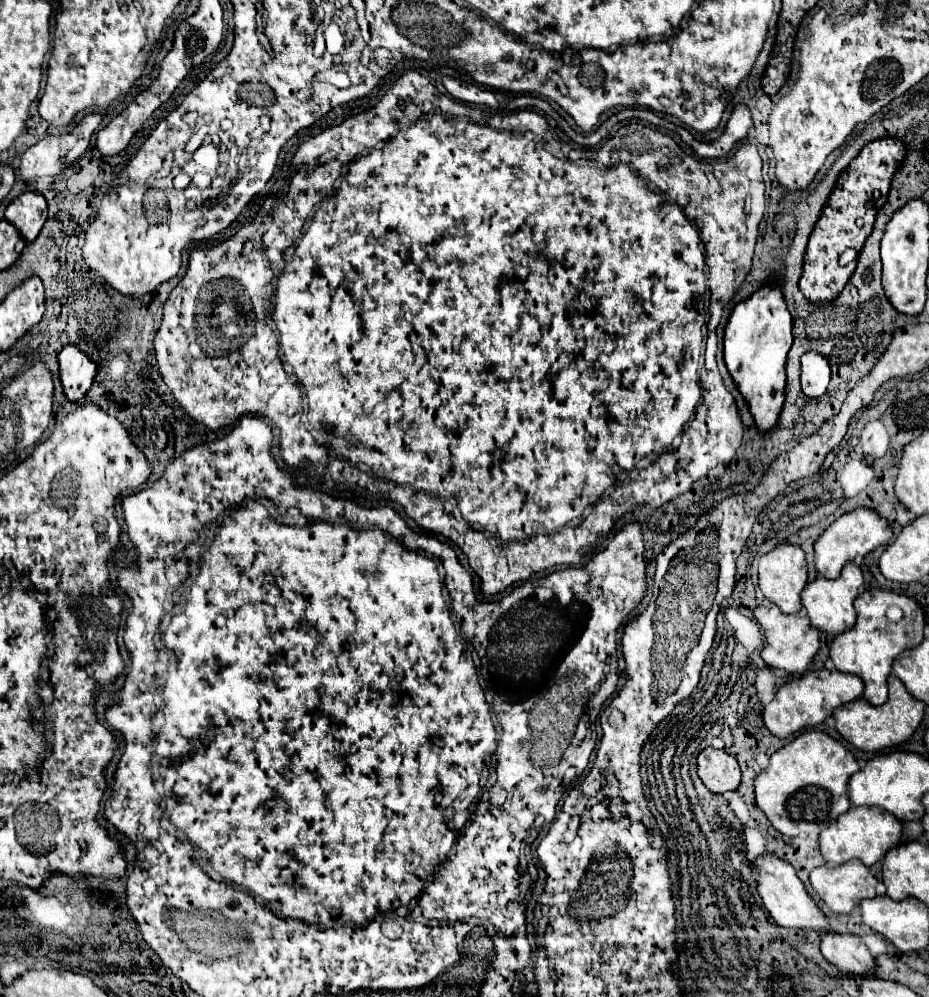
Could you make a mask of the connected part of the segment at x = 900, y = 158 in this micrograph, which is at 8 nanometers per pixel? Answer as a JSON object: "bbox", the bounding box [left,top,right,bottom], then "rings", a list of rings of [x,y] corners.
{"bbox":[799,137,907,303],"rings":[[[891,137],[877,139],[877,141],[867,143],[861,149],[861,153],[849,163],[849,167],[839,175],[835,189],[829,195],[829,201],[811,233],[811,239],[809,239],[809,245],[805,251],[803,277],[799,281],[799,287],[809,301],[815,303],[815,301],[835,299],[843,291],[847,281],[851,279],[851,275],[857,267],[857,261],[843,267],[843,265],[839,265],[839,257],[847,249],[859,251],[863,247],[863,243],[867,241],[867,237],[871,235],[875,217],[887,201],[893,175],[903,165],[905,155],[907,155],[907,149],[899,139],[891,139]]]}

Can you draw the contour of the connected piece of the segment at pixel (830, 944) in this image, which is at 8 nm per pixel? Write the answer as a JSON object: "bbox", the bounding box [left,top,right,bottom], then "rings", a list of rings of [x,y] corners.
{"bbox":[821,933,877,977],"rings":[[[835,933],[835,935],[821,935],[821,953],[823,957],[833,963],[839,973],[853,975],[853,977],[873,977],[877,967],[875,959],[869,953],[867,945],[849,933]]]}

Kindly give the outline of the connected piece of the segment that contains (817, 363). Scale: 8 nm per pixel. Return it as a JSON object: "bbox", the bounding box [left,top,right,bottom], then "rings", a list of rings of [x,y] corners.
{"bbox":[801,351,829,397],"rings":[[[809,351],[801,357],[801,389],[807,397],[821,397],[829,385],[829,363],[817,351]]]}

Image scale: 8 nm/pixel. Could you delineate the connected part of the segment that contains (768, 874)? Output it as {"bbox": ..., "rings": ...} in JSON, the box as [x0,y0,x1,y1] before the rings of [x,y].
{"bbox":[755,853,835,933],"rings":[[[763,853],[755,859],[755,875],[759,881],[759,893],[763,897],[763,903],[777,925],[789,927],[789,929],[801,929],[801,931],[821,931],[821,933],[835,931],[829,925],[829,921],[825,919],[823,911],[817,907],[817,903],[809,897],[801,879],[795,875],[795,869],[787,861],[779,859],[775,855]]]}

